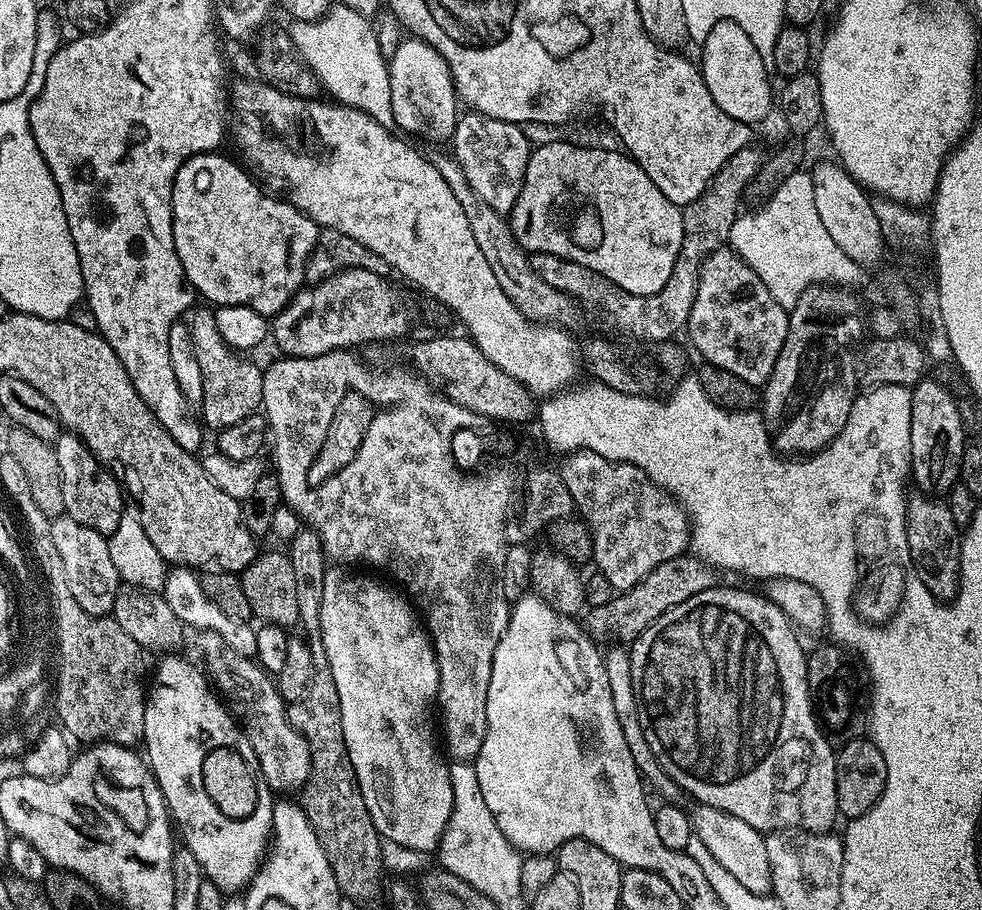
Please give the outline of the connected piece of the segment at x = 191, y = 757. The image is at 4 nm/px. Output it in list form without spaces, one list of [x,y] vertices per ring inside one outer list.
[[[180,654],[165,655],[161,659],[164,661],[157,668],[154,668],[154,675],[151,677],[150,687],[147,689],[144,702],[144,738],[142,748],[146,753],[146,763],[152,769],[152,776],[162,790],[164,802],[168,805],[171,819],[178,825],[179,835],[180,832],[184,835],[184,840],[182,840],[183,847],[188,848],[190,854],[194,854],[194,858],[198,858],[198,866],[203,870],[207,880],[214,882],[214,886],[218,886],[220,891],[225,894],[236,894],[241,890],[247,889],[248,885],[255,880],[256,873],[260,871],[266,859],[266,853],[269,851],[270,841],[272,839],[274,793],[268,787],[266,778],[258,766],[258,758],[254,754],[254,750],[250,746],[243,728],[234,719],[232,713],[228,711],[225,701],[214,691],[213,685],[210,683],[207,675],[197,665],[196,669],[190,661],[183,660],[182,657],[183,655]]]

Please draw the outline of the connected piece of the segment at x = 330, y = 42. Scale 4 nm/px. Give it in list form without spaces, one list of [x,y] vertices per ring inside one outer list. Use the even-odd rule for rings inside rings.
[[[332,6],[319,20],[293,23],[290,35],[296,51],[316,75],[323,91],[332,92],[333,101],[370,114],[370,118],[384,128],[396,128],[391,105],[389,61],[379,53],[375,27],[369,17],[343,6]]]

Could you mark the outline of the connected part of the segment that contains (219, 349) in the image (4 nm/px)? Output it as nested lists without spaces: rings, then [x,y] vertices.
[[[197,307],[191,313],[193,316],[190,343],[194,358],[198,358],[198,370],[202,370],[203,423],[209,429],[212,427],[213,430],[219,430],[234,426],[234,422],[242,422],[263,405],[262,382],[264,381],[264,373],[261,365],[251,364],[244,357],[247,355],[241,354],[225,342],[216,325],[215,311],[211,307],[203,307],[200,309]]]

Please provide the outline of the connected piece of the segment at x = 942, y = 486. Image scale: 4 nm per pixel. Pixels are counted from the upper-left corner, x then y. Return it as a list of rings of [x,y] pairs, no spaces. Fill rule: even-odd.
[[[923,378],[911,389],[910,402],[910,454],[911,479],[921,493],[940,498],[952,491],[960,479],[962,454],[966,447],[964,420],[956,400],[936,380]]]

